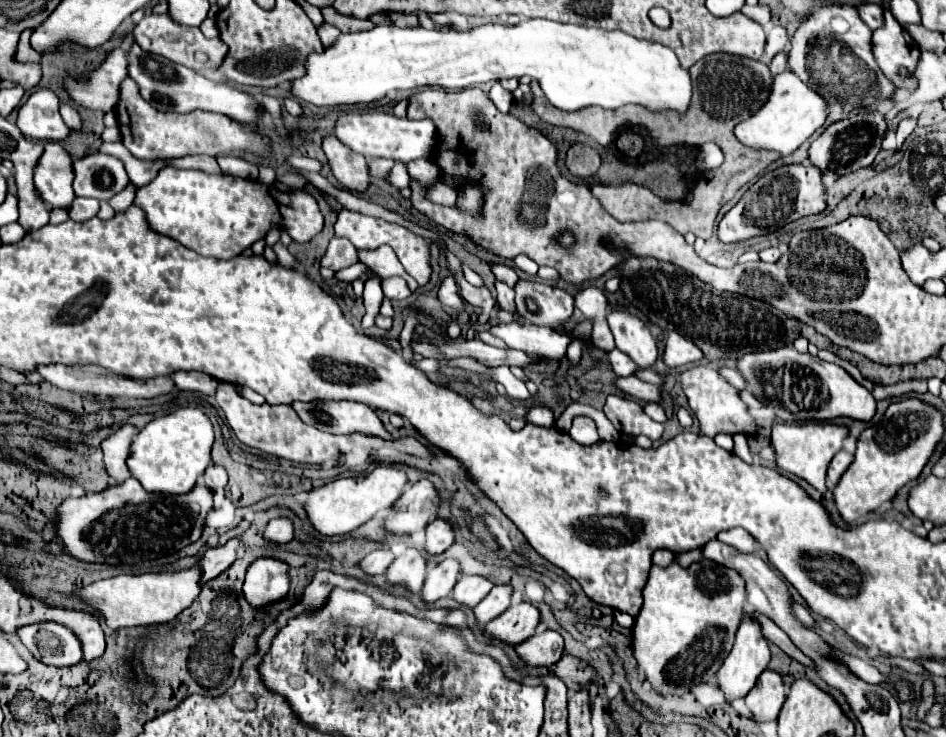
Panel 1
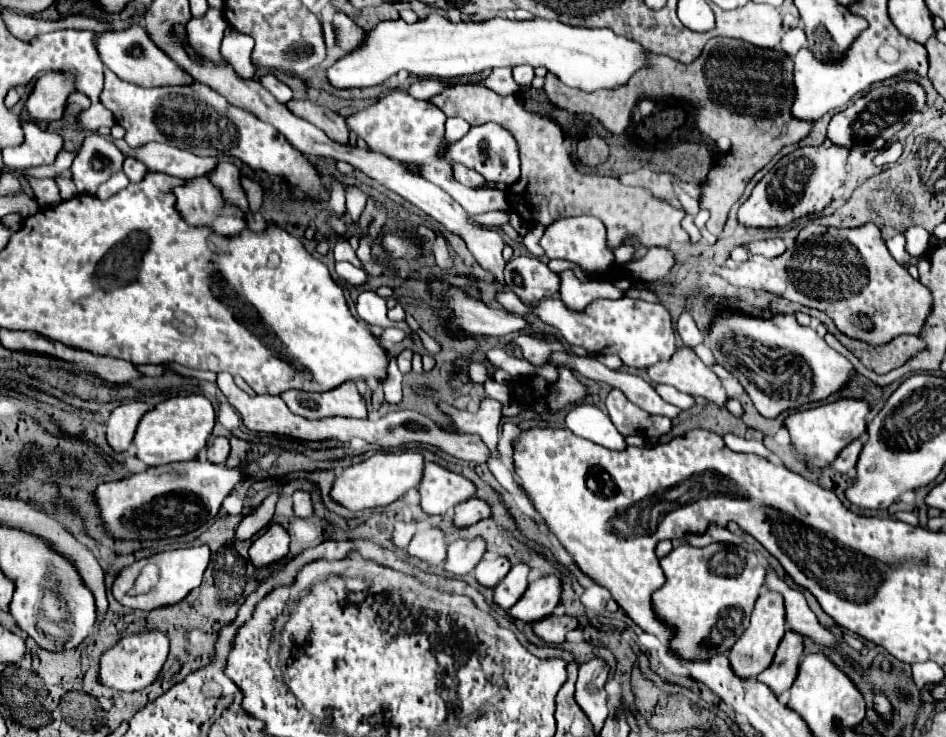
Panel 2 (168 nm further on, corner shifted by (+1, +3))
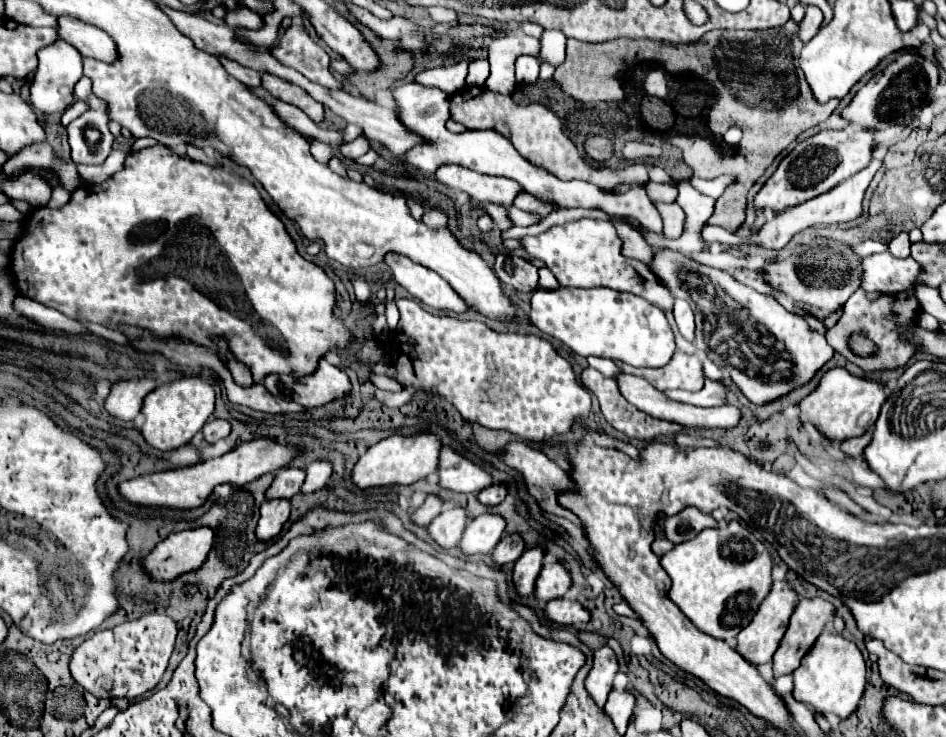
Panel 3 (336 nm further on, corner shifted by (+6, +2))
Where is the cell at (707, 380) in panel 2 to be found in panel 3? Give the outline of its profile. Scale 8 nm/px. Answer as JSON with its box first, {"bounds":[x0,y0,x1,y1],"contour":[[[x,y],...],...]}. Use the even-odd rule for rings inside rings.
{"bounds":[618,350,704,392],"contour":[[[676,350],[672,360],[662,368],[634,368],[624,362],[618,362],[618,368],[626,374],[634,374],[648,380],[656,390],[680,388],[688,392],[698,392],[704,388],[704,370],[700,358],[688,356],[680,350]]]}

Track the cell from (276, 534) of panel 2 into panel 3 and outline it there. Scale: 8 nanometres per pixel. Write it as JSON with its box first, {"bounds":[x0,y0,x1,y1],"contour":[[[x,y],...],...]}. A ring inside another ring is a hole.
{"bounds":[256,500,290,542],"contour":[[[270,500],[260,508],[260,520],[256,526],[256,538],[260,542],[270,542],[282,530],[290,516],[290,500]]]}

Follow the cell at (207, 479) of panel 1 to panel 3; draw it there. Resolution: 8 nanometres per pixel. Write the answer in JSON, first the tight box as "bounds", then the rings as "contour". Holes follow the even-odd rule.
{"bounds":[202,418,230,444],"contour":[[[210,418],[208,424],[202,428],[202,432],[204,432],[204,440],[214,444],[214,442],[218,442],[218,440],[222,440],[222,438],[226,438],[230,434],[230,422]]]}

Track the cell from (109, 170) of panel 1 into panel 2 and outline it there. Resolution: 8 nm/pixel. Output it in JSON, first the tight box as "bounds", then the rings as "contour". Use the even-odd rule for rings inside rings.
{"bounds":[71,133,123,195],"contour":[[[99,133],[87,135],[71,165],[77,191],[93,195],[97,187],[111,177],[111,173],[121,169],[123,159],[123,153],[115,147],[113,141]]]}

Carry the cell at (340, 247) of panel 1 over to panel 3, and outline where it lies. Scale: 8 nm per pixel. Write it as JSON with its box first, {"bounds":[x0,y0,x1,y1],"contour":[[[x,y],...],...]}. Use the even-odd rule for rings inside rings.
{"bounds":[310,140,332,164],"contour":[[[314,140],[314,144],[310,144],[310,152],[312,152],[312,156],[320,162],[320,164],[328,164],[330,160],[332,160],[332,148],[328,146],[328,144],[324,144],[324,142],[316,142]]]}

